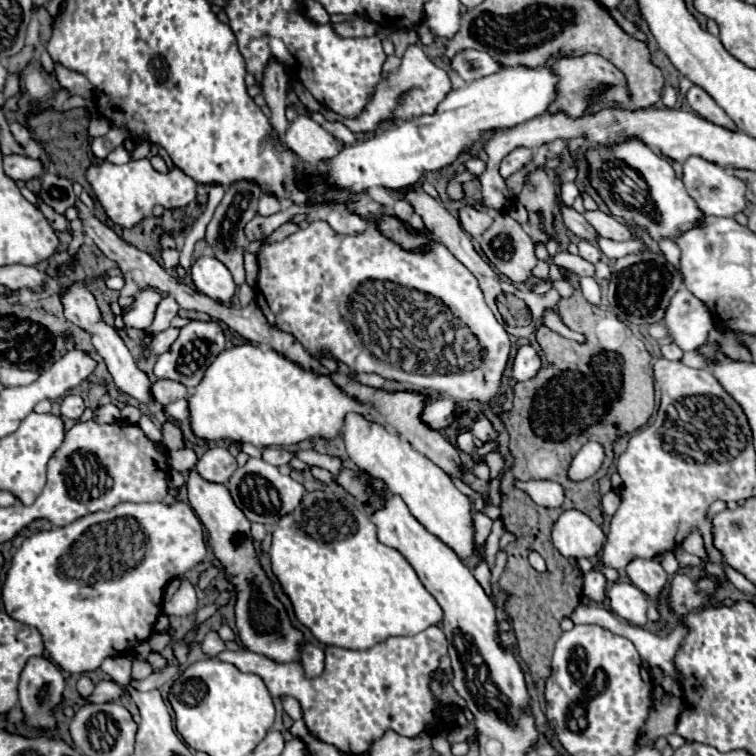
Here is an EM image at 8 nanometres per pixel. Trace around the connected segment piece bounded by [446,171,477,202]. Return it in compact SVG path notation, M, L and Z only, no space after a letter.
M465 171L461 174L456 174L450 182L448 182L448 190L446 190L446 194L448 194L448 198L450 200L454 200L454 202L460 202L460 200L464 200L464 196L462 196L462 184L471 181L477 178L476 175L468 174L468 171Z

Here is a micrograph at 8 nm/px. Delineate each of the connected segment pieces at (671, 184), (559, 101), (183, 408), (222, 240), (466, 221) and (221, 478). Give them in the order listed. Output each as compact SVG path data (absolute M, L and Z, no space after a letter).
M632 136L626 138L614 146L600 146L600 144L592 144L584 154L588 154L588 162L590 162L590 184L598 190L598 170L602 166L602 162L608 160L622 160L624 164L628 164L630 168L634 168L636 172L640 172L640 176L648 182L648 190L650 190L650 198L656 206L656 220L652 220L648 214L638 212L638 210L626 210L624 204L618 204L614 198L610 198L610 194L600 194L600 198L604 200L604 204L610 208L612 216L618 216L622 220L626 220L628 224L636 224L644 230L648 230L648 234L660 242L660 240L672 240L676 242L676 238L680 238L680 234L684 234L684 230L690 230L694 226L702 226L704 222L704 212L696 206L696 202L690 198L690 194L684 190L682 180L676 176L672 164L668 162L668 158L664 158L662 154L658 154L656 150L652 150L648 144L640 142L640 138Z
M562 54L562 56L552 56L548 66L548 70L552 70L552 74L556 74L558 82L556 82L556 96L554 100L550 102L546 114L558 114L558 112L564 112L568 114L570 118L580 118L586 108L592 104L586 100L586 94L590 92L590 88L594 88L596 84L612 84L614 88L608 90L608 94L602 98L602 104L610 104L610 102L620 102L620 104L626 104L630 102L628 98L628 90L626 90L626 78L624 74L612 66L606 58L598 56L598 54L582 54L582 56L574 56L574 54Z
M182 398L182 400L176 400L172 404L168 404L164 408L164 414L168 416L168 420L176 420L176 422L182 422L188 418L188 402Z
M232 182L226 186L224 198L214 210L214 216L206 228L206 242L210 250L214 252L214 258L224 262L224 266L230 270L234 276L234 282L240 286L246 282L246 272L244 272L244 252L248 246L248 240L244 236L244 226L258 214L258 196L262 194L262 188L256 182Z
M464 204L460 210L458 210L458 220L460 220L460 226L474 238L478 238L490 224L492 224L492 216L486 214L486 212L480 212L476 210L474 206L470 204Z
M220 446L206 450L206 454L196 464L196 472L204 480L216 482L216 484L226 484L236 468L238 468L236 458L226 448L220 448Z

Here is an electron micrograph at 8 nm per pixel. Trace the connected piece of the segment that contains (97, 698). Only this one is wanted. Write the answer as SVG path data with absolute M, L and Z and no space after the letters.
M106 680L106 682L100 682L100 684L96 684L96 688L94 688L94 692L88 696L88 698L84 698L88 704L102 704L102 702L110 702L110 700L118 700L122 696L122 690L120 690L120 686L116 684L116 682L112 682L112 680Z

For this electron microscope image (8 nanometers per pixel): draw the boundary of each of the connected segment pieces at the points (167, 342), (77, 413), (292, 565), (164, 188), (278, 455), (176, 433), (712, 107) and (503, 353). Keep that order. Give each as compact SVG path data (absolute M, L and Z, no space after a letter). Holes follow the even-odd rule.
M168 328L168 330L164 330L162 334L158 334L158 336L152 340L150 352L152 352L152 354L164 354L164 352L172 346L172 342L178 338L178 334L180 334L180 328Z
M68 394L68 396L64 396L64 400L62 400L62 416L64 416L64 418L78 420L84 410L86 410L86 404L84 404L82 396L78 396L78 394Z
M330 490L308 492L292 514L278 520L272 534L270 556L272 570L290 596L296 618L326 646L366 650L390 636L414 636L438 624L444 616L440 604L424 588L410 562L396 548L378 542L376 526L364 508L352 498L338 496Z
M148 158L132 160L122 166L104 160L100 166L90 166L86 178L92 184L92 190L100 200L100 204L104 206L108 218L122 228L136 226L142 218L152 214L152 208L156 204L164 208L188 206L196 198L196 188L198 188L196 180L188 178L188 174L184 174L178 166L172 166L168 172L158 172L152 168Z
M266 448L262 452L262 458L274 466L282 466L282 464L288 464L296 454L288 448Z
M168 422L168 424L162 428L162 436L164 436L164 442L166 442L166 446L168 446L170 450L184 448L184 444L182 444L182 434L180 434L180 430L178 430L172 422Z
M692 86L686 94L686 100L690 104L690 108L694 108L696 114L700 114L702 118L718 124L718 126L724 126L724 128L730 128L730 130L736 130L734 122L728 118L728 114L700 88L700 86Z
M376 218L356 236L338 234L328 222L316 220L282 242L264 244L256 258L256 288L260 294L256 302L260 310L272 326L292 334L312 356L328 350L332 360L344 362L356 372L376 372L386 380L426 388L454 400L480 400L486 404L498 392L502 370L510 354L508 332L486 306L472 272L434 238L420 246L420 250L404 250L398 242L392 242L392 238L380 232ZM452 330L464 334L460 366L440 374L440 342L448 342Z

